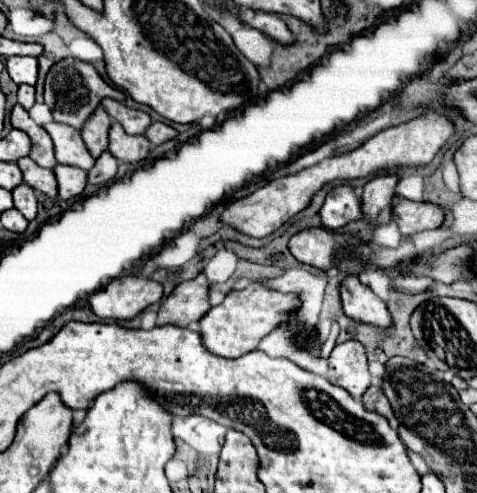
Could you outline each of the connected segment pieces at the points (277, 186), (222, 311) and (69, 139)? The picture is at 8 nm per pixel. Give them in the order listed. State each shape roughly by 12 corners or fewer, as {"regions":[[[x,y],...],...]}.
{"regions":[[[427,112],[271,180],[219,220],[265,238],[331,180],[429,164],[453,134]],[[253,282],[201,320],[203,344],[239,358],[289,314],[297,294]],[[65,124],[45,126],[59,164],[91,170],[81,134]]]}

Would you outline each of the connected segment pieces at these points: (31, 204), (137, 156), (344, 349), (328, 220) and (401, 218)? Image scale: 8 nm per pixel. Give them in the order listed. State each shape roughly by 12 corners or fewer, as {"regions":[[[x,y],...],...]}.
{"regions":[[[29,184],[13,190],[15,208],[27,218],[37,216],[35,190]],[[113,122],[109,152],[127,164],[149,156],[145,136],[129,136]],[[337,344],[329,382],[355,400],[371,384],[365,348]],[[349,184],[327,194],[319,216],[329,230],[363,218]],[[399,198],[393,218],[401,234],[439,228],[445,210],[437,204]]]}

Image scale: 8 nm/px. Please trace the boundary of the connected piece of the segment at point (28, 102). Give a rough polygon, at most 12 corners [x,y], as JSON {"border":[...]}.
{"border":[[19,86],[19,104],[29,110],[35,104],[35,88]]}

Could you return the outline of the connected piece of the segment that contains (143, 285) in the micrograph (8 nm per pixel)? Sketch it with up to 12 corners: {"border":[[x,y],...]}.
{"border":[[137,276],[91,294],[99,318],[133,320],[163,286]]}

